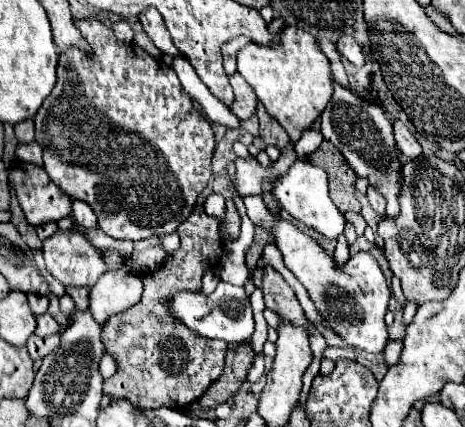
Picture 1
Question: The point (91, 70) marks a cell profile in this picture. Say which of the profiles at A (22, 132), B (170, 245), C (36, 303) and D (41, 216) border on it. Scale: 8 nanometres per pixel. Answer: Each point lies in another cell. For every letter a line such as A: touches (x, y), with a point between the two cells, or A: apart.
A: touches (34, 129)
B: touches (167, 233)
C: apart
D: touches (56, 184)

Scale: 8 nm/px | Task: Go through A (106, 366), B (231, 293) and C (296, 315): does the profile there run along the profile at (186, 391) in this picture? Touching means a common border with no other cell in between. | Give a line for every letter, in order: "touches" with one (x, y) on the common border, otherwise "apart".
A: touches (115, 365)
B: touches (185, 324)
C: apart

